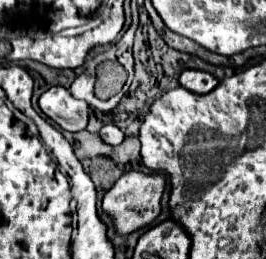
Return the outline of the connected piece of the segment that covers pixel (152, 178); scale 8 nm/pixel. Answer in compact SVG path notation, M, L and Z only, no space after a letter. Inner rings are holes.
M130 170L116 180L116 184L104 194L102 208L106 214L114 218L118 234L130 234L142 226L148 226L160 214L160 200L166 182L168 182L166 176L160 172L136 172L136 170Z

